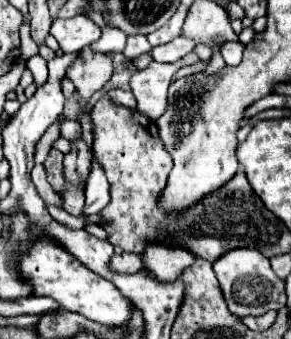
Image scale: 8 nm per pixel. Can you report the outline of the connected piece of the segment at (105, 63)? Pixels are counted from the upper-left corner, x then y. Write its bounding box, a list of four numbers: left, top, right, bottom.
[68,48,112,106]

